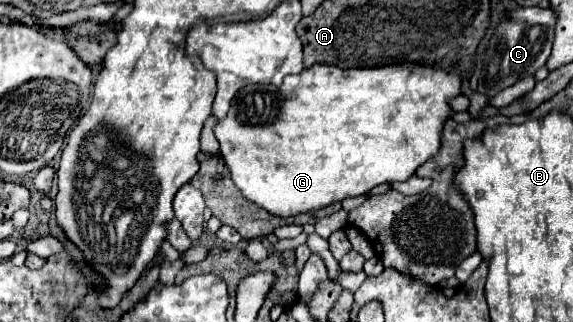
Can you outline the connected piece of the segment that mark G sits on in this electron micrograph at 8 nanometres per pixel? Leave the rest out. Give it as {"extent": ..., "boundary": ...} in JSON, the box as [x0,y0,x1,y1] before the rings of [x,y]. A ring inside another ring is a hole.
{"extent":[213,64,461,216],"boundary":[[[315,64],[307,70],[303,70],[301,74],[295,74],[295,76],[289,76],[283,80],[281,86],[261,86],[261,102],[255,104],[253,98],[255,98],[255,92],[253,88],[243,88],[239,92],[239,98],[233,98],[231,100],[231,108],[227,112],[227,116],[223,120],[217,120],[213,132],[221,144],[221,158],[225,160],[225,166],[229,168],[231,172],[231,180],[235,182],[235,186],[241,190],[241,194],[249,200],[249,202],[255,202],[257,206],[261,206],[263,210],[267,210],[269,214],[273,216],[295,216],[295,214],[301,214],[301,212],[309,212],[309,210],[317,210],[317,208],[323,208],[323,206],[329,206],[331,202],[341,202],[349,196],[361,196],[365,192],[369,192],[371,188],[375,188],[377,184],[383,184],[383,182],[403,182],[407,180],[409,176],[415,174],[417,166],[421,166],[421,162],[425,162],[429,156],[433,156],[437,152],[437,130],[441,130],[441,118],[447,118],[451,116],[451,108],[447,104],[447,98],[453,98],[459,94],[459,88],[461,88],[461,78],[459,74],[455,74],[455,70],[445,70],[443,66],[437,66],[437,68],[427,68],[427,66],[381,66],[381,68],[351,68],[351,70],[343,70],[343,68],[337,68],[337,66],[321,66],[321,64]],[[241,108],[247,108],[247,110],[257,110],[257,112],[251,112],[251,118],[239,118],[239,112]]]}

